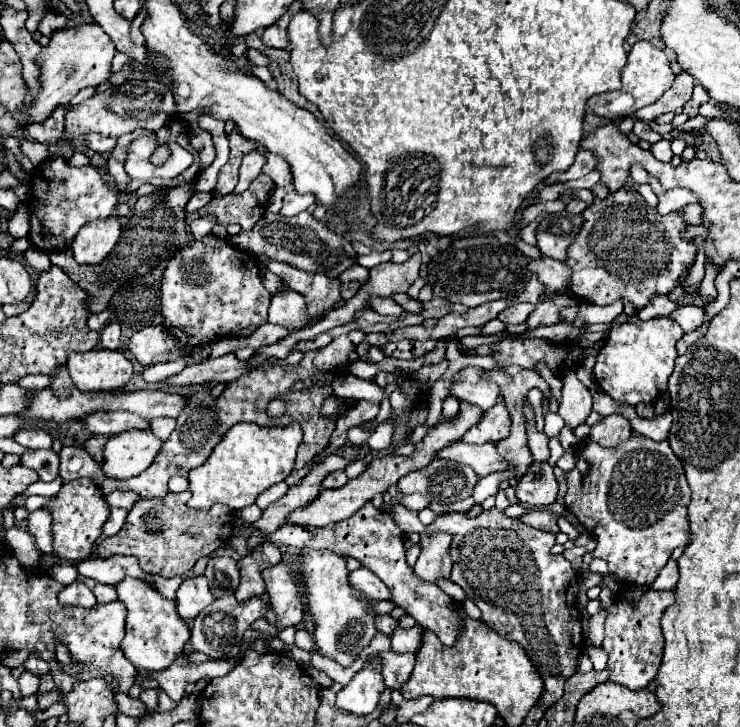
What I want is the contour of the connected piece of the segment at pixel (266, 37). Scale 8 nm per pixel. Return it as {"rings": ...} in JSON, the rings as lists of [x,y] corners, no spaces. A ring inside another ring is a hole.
{"rings":[[[293,3],[277,23],[273,23],[271,27],[267,27],[267,29],[263,31],[261,41],[263,41],[267,47],[289,49],[289,41],[287,41],[287,25],[289,25],[291,17],[293,17],[299,9],[301,9],[301,3]]]}

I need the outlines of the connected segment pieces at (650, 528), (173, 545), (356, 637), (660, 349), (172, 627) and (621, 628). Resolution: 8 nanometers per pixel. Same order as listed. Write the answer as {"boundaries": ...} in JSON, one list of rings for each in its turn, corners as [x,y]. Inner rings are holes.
{"boundaries":[[[[637,433],[613,449],[603,449],[593,441],[587,441],[577,455],[577,469],[567,473],[567,493],[563,497],[565,507],[589,533],[595,535],[597,547],[593,557],[605,559],[609,563],[611,575],[615,575],[621,583],[649,587],[667,565],[673,549],[685,547],[689,543],[687,505],[691,501],[691,491],[681,461],[675,457],[669,441],[657,443]]],[[[189,491],[169,493],[163,501],[139,499],[129,511],[125,525],[113,537],[99,543],[99,557],[135,555],[143,571],[165,579],[185,575],[197,559],[209,557],[211,551],[227,545],[233,533],[233,511],[225,505],[213,505],[207,513],[187,507]]],[[[305,547],[299,551],[299,557],[301,569],[297,569],[295,573],[305,585],[305,601],[315,623],[315,643],[319,647],[319,653],[343,667],[349,667],[377,635],[377,613],[371,607],[369,599],[349,587],[349,569],[345,567],[343,555],[333,555],[333,551],[309,551]]],[[[655,317],[649,321],[623,323],[609,331],[603,349],[595,363],[595,381],[601,391],[611,395],[619,403],[635,407],[637,403],[653,403],[661,393],[667,391],[669,375],[673,373],[677,349],[675,343],[683,337],[681,327],[669,317]]],[[[125,577],[121,585],[115,585],[117,599],[127,609],[125,619],[125,639],[121,641],[123,655],[137,667],[137,671],[163,671],[173,665],[173,661],[183,653],[185,643],[189,641],[189,627],[179,617],[175,603],[165,599],[157,589],[147,585],[141,579]]],[[[647,589],[645,595],[641,595],[637,603],[625,603],[625,599],[621,597],[613,601],[613,605],[607,609],[609,615],[605,621],[605,641],[603,641],[603,649],[609,655],[607,669],[611,671],[609,673],[611,681],[625,685],[631,691],[639,691],[639,689],[645,689],[655,679],[661,659],[663,659],[663,633],[661,633],[659,621],[661,621],[663,611],[673,603],[675,603],[675,591],[655,591],[655,589]]]]}

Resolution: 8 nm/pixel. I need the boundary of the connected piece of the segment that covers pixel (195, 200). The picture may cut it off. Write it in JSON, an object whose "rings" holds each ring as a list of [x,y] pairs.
{"rings":[[[195,191],[193,195],[191,195],[191,199],[189,199],[189,203],[187,203],[187,213],[195,213],[195,211],[199,211],[201,207],[205,207],[207,203],[211,201],[211,193],[201,193],[201,191]]]}

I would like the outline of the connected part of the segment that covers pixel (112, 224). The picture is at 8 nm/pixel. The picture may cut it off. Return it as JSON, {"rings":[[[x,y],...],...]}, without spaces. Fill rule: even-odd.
{"rings":[[[117,217],[87,223],[85,227],[81,227],[81,231],[75,235],[71,243],[75,261],[81,265],[101,263],[111,253],[119,237],[121,237],[121,223]]]}

